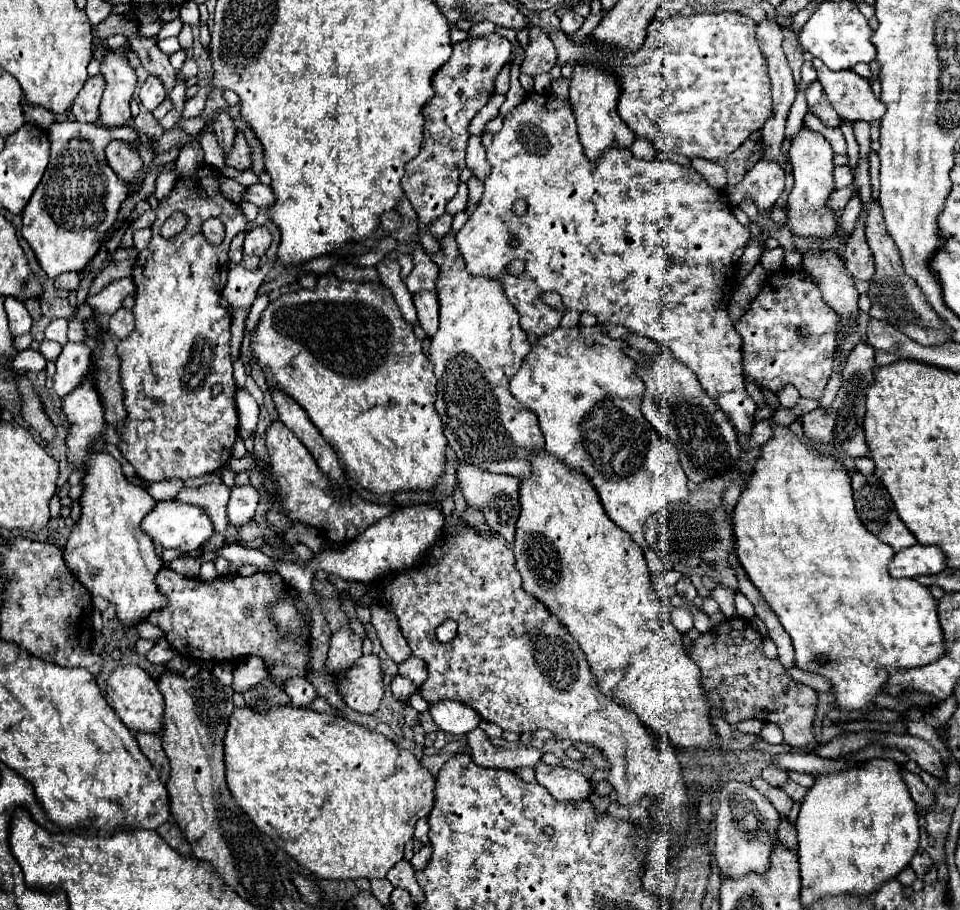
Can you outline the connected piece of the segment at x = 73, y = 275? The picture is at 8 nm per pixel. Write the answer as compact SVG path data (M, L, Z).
M64 272L58 278L54 278L54 286L56 288L66 288L66 290L76 290L80 284L80 276L78 272Z

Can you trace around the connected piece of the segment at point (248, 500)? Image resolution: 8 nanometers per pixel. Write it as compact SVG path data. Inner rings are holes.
M246 484L246 486L234 486L230 492L230 500L228 500L228 508L226 508L226 516L228 522L232 526L242 528L244 524L248 524L254 516L258 504L258 492L254 486Z

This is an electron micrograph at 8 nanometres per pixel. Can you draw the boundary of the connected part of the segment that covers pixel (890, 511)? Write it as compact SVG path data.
M856 472L852 476L852 490L862 524L882 542L892 546L896 552L918 542L916 536L898 518L888 490L876 476L862 476Z

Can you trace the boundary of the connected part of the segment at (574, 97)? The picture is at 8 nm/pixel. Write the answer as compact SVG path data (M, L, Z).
M584 68L574 70L570 80L570 96L568 102L574 110L574 118L578 124L578 134L584 146L584 152L588 160L598 162L600 156L610 148L630 148L636 140L634 132L620 120L616 112L616 100L618 100L618 84L614 76L608 76L608 72L600 72L600 68Z

